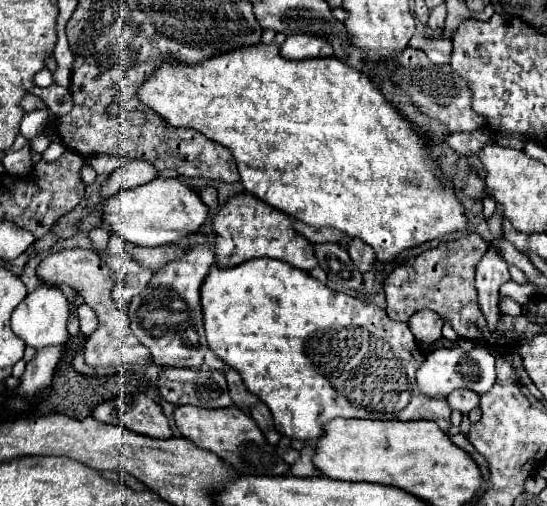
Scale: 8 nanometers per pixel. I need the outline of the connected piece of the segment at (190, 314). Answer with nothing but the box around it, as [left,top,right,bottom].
[128,245,214,367]

